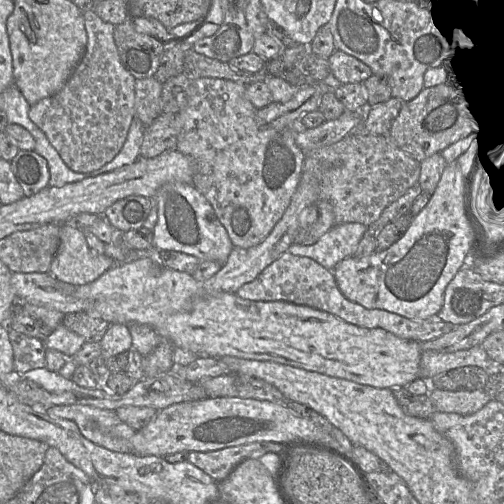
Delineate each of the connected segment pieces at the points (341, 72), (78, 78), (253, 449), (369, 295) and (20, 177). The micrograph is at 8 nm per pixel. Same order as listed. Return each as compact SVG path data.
M336 50L328 61L331 73L341 84L363 83L373 75L368 65L340 50Z
M93 10L82 12L87 33L86 51L63 88L30 106L29 119L46 135L63 162L72 171L98 170L120 152L135 117L135 81L124 68L114 40L115 26L104 22Z
M253 442L209 452L189 452L186 461L197 466L218 483L225 480L243 460L258 459L261 454L266 452L277 453L281 448L282 443L278 442Z
M457 161L447 164L427 205L416 215L405 234L389 248L365 257L349 256L332 269L336 283L349 300L368 309L383 309L412 320L437 315L444 303L448 284L473 253L475 237L475 176L467 173Z
M20 150L10 165L25 197L31 197L49 187L47 161L34 150Z

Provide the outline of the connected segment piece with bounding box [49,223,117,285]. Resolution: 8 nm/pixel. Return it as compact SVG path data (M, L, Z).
M67 223L60 225L60 244L49 271L56 279L70 285L84 285L116 264L105 254L93 253L82 230Z

